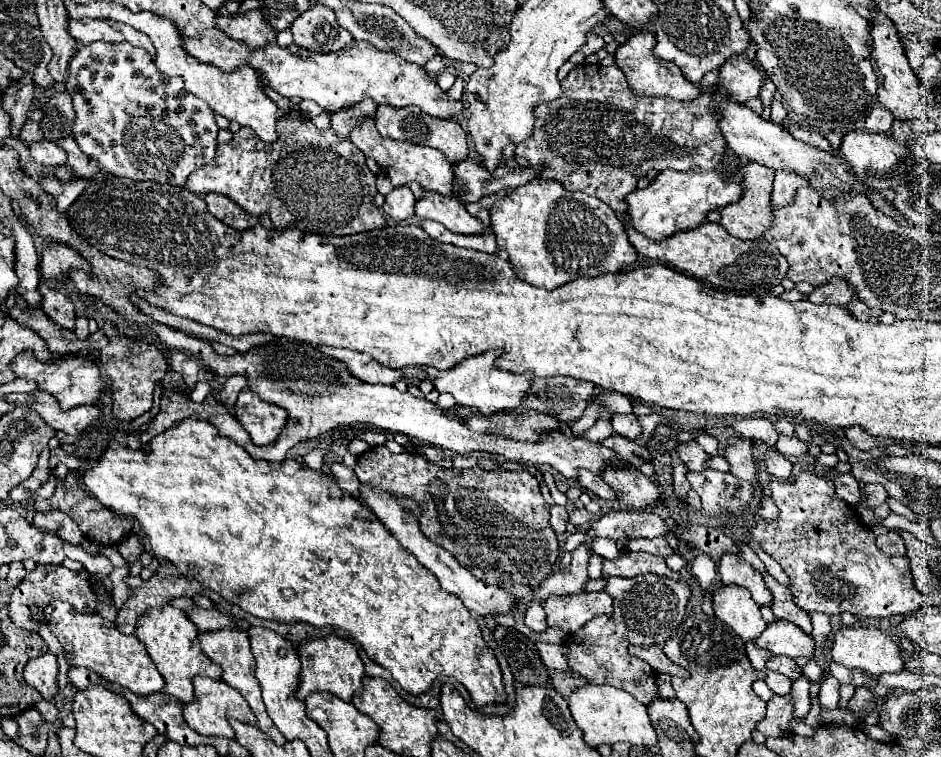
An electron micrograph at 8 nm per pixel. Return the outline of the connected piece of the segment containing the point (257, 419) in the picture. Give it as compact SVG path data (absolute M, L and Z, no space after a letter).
M252 390L240 392L234 404L234 416L250 434L256 446L266 446L274 442L288 418L288 414L280 406L264 402Z

